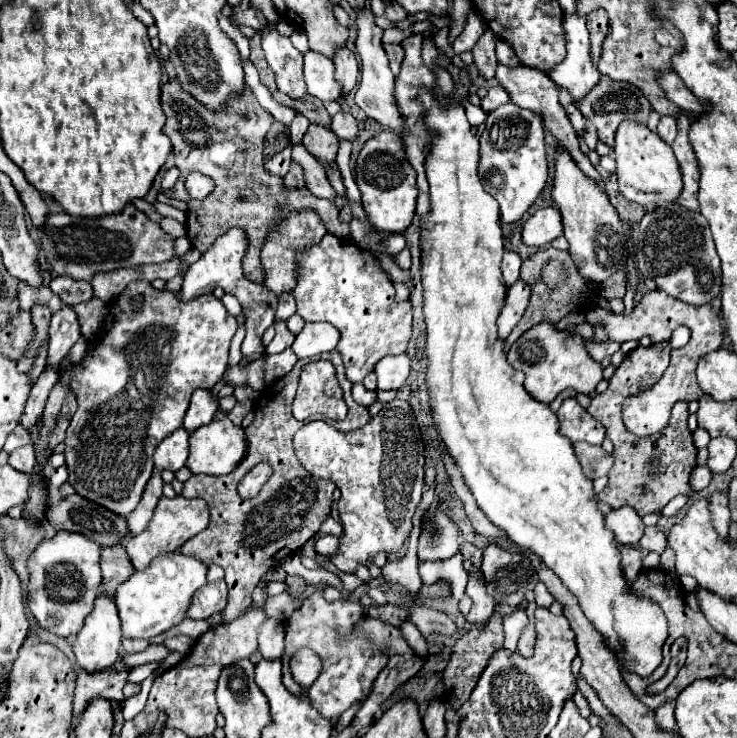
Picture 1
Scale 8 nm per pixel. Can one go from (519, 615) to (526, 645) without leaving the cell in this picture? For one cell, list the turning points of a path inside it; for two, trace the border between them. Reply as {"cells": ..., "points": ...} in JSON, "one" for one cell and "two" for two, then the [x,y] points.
{"cells":"two","points":[[519,653],[518,642],[522,637],[522,632],[529,626],[530,620]]}

